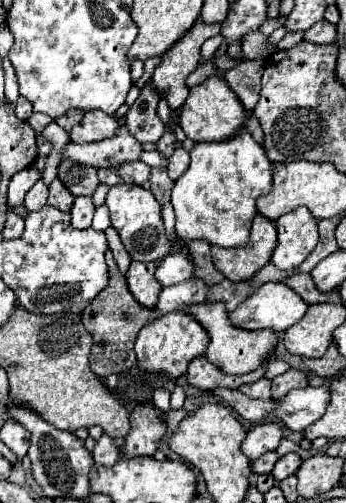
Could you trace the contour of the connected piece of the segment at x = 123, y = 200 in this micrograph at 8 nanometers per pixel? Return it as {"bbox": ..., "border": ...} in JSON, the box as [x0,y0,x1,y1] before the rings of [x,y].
{"bbox":[107,183,189,263],"border":[[[129,183],[113,185],[107,193],[107,207],[111,211],[111,227],[117,229],[117,233],[121,237],[125,249],[129,251],[131,259],[149,263],[149,261],[161,261],[169,253],[177,253],[177,251],[189,255],[187,247],[183,243],[173,243],[165,235],[161,205],[157,203],[157,199],[153,197],[151,191],[137,187],[137,185],[129,185]]]}

